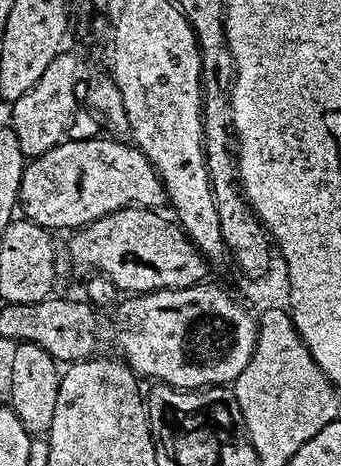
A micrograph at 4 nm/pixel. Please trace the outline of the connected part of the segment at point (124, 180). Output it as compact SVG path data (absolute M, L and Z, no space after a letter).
M107 136L91 137L85 141L65 139L59 145L50 147L50 151L31 158L25 164L20 184L20 205L23 216L49 231L57 231L56 229L75 231L119 209L139 207L159 210L160 204L163 206L166 201L164 184L154 171L150 159L146 159L146 155L142 155L142 151L135 145L131 143L123 145L120 142L123 140Z

